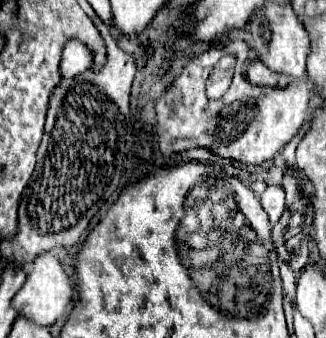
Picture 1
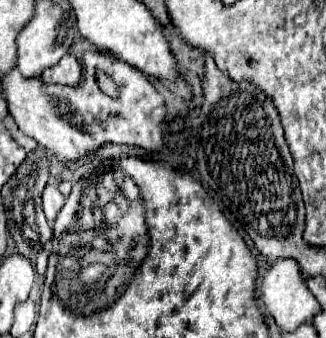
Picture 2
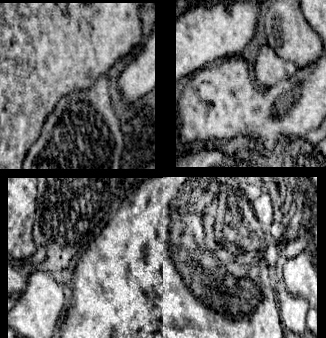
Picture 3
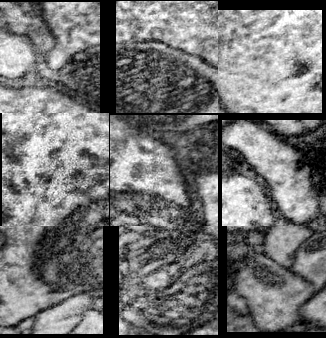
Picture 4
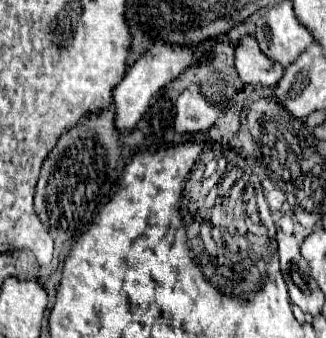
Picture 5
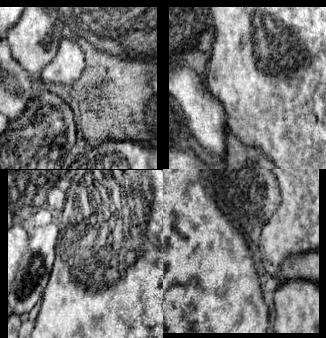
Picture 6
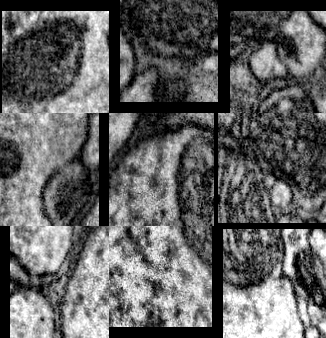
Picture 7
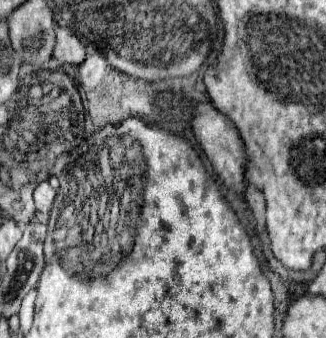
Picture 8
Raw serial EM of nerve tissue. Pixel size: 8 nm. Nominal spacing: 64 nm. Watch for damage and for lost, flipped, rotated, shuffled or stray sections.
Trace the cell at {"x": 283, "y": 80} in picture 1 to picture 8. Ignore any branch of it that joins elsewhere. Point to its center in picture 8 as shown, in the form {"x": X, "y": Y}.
{"x": 67, "y": 49}

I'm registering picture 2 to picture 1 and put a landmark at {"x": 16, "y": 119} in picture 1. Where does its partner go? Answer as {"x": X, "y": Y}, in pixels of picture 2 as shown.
{"x": 309, "y": 119}

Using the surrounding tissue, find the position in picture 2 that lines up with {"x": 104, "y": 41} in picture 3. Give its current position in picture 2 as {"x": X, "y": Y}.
{"x": 213, "y": 39}

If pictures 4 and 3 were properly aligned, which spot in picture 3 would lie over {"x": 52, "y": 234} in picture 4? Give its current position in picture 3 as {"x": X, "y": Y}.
{"x": 206, "y": 290}

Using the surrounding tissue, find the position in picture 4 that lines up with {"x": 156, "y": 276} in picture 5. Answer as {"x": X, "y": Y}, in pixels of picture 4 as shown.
{"x": 58, "y": 178}

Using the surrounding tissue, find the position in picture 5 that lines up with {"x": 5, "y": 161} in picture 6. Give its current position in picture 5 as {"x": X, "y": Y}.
{"x": 313, "y": 154}

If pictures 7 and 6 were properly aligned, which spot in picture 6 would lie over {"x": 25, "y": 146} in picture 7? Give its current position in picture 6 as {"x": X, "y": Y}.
{"x": 296, "y": 152}

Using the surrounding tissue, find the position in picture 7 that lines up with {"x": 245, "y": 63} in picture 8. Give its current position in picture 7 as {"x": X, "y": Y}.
{"x": 82, "y": 74}

